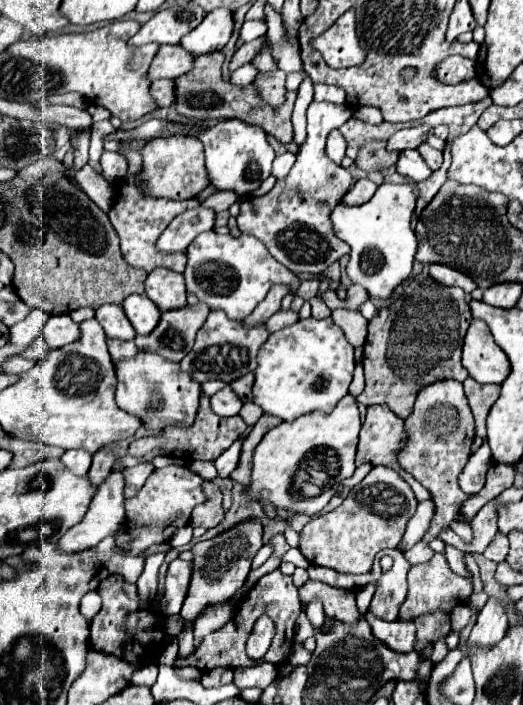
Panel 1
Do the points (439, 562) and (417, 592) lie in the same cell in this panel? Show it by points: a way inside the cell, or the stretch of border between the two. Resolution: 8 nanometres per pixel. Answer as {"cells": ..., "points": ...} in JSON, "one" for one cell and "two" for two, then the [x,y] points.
{"cells":"one","points":[[429,580]]}

